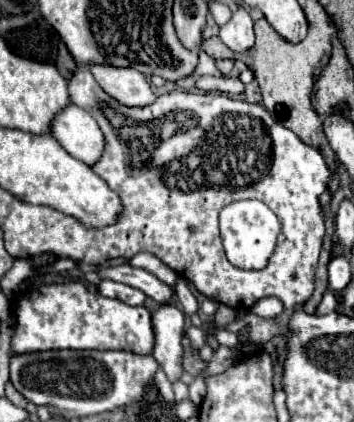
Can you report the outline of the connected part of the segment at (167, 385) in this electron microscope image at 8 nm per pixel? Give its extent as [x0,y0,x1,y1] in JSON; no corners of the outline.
[153,369,176,405]

